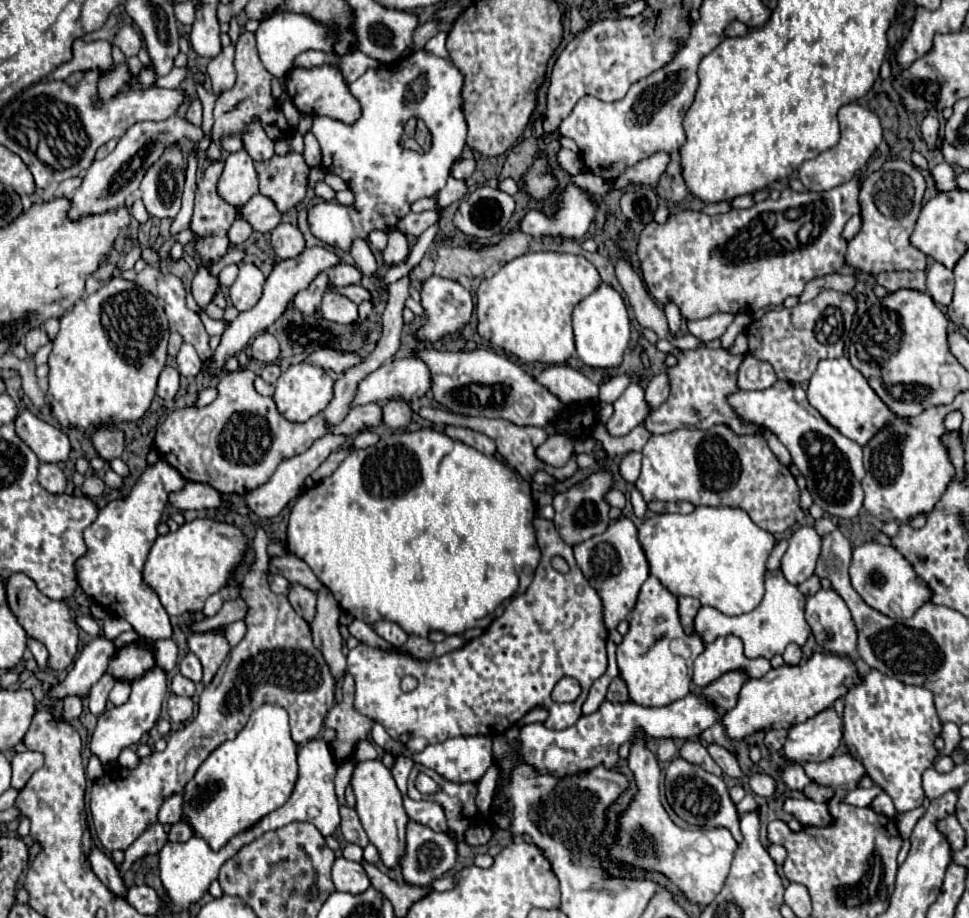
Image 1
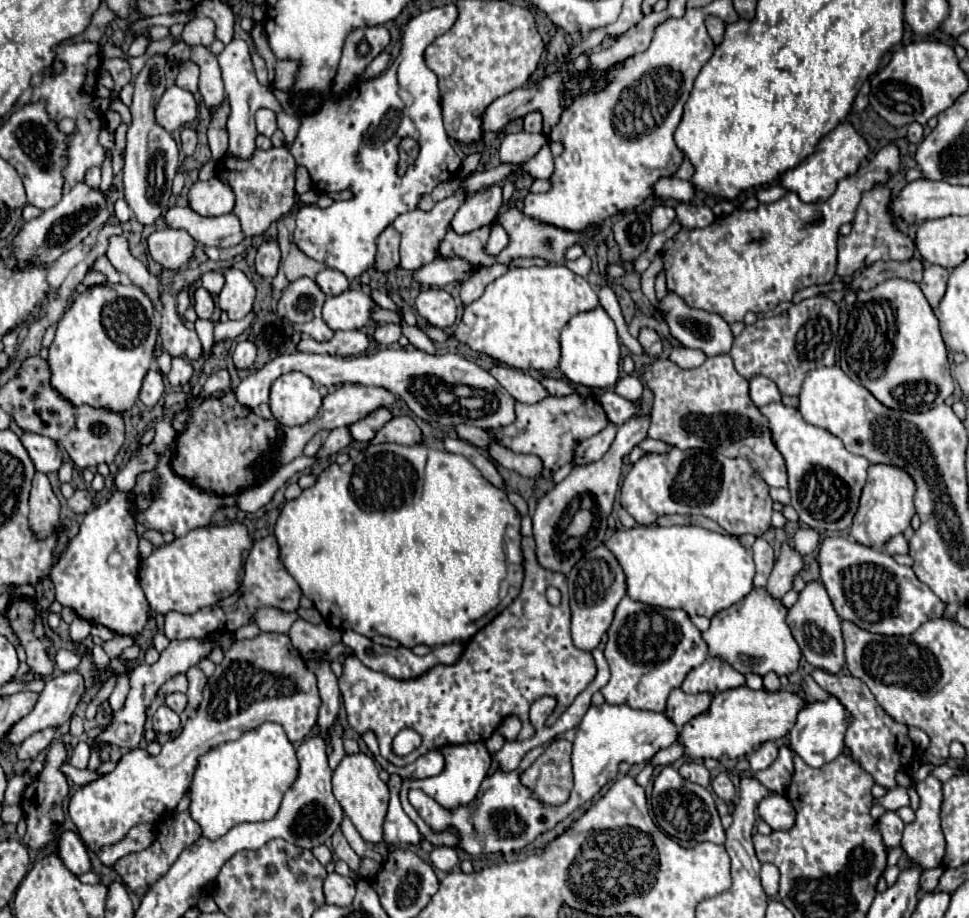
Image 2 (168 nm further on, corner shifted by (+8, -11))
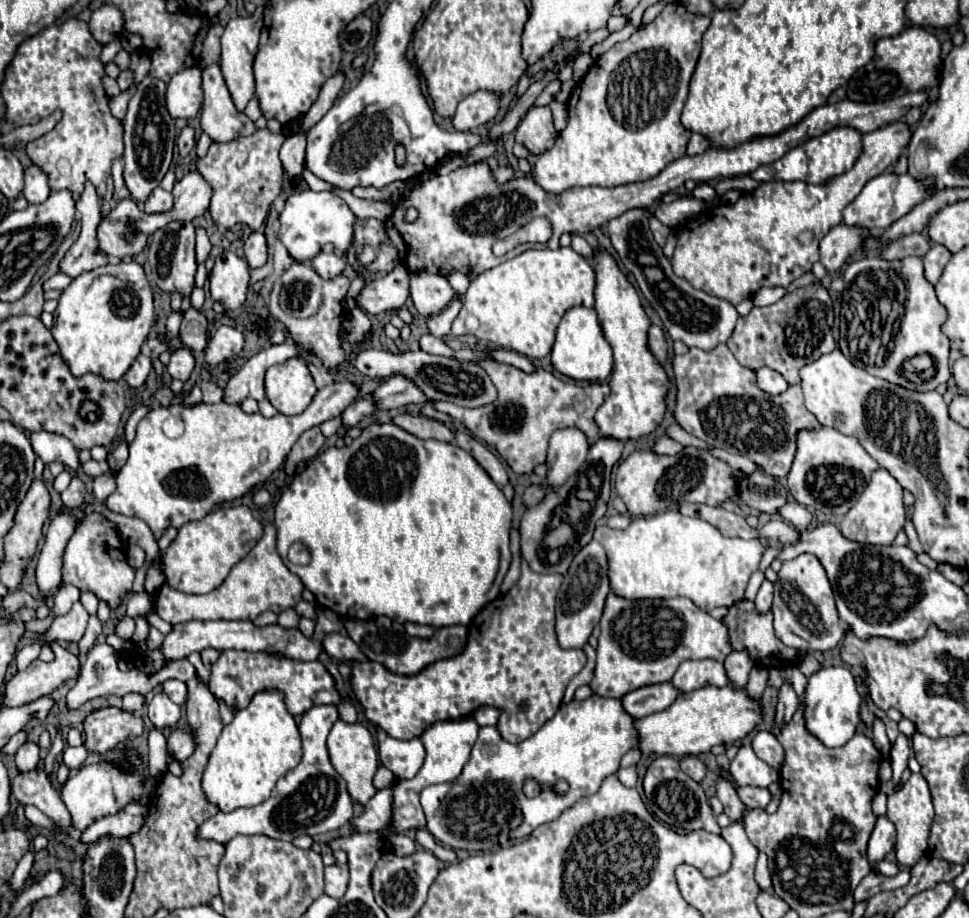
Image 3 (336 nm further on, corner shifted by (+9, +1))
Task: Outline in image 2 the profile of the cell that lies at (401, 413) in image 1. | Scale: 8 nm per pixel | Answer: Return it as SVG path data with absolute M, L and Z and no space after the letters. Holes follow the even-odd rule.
M395 416L373 438L373 444L379 444L379 442L395 442L395 444L413 446L421 442L421 430L409 416Z

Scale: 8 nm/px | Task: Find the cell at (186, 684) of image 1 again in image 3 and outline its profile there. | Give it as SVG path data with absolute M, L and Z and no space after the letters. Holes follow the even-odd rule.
M166 680L166 682L162 684L162 688L164 688L164 692L168 694L168 698L170 698L174 704L182 706L182 704L186 702L186 684L184 684L184 682L180 682L180 680Z

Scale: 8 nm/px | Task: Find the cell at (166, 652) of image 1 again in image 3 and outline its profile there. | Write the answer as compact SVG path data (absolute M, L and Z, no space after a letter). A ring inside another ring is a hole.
M136 616L136 618L134 618L134 622L136 622L136 630L134 630L132 642L134 642L134 644L138 644L138 642L144 642L144 640L148 638L150 624L148 624L148 622L146 622L146 618L142 618L142 616Z

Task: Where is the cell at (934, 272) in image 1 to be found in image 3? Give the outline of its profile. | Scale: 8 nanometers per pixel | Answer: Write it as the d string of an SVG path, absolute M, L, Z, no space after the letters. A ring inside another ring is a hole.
M932 244L930 252L924 256L924 274L926 274L926 278L928 278L932 284L938 282L938 278L940 278L944 266L948 264L950 256L952 256L952 254L950 254L948 248L944 248L942 244Z

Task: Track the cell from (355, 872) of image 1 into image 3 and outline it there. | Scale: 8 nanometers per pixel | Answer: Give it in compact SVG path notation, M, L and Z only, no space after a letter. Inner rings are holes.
M326 866L324 868L324 884L326 884L326 894L332 898L342 898L346 888L348 888L348 872L342 870L340 866Z

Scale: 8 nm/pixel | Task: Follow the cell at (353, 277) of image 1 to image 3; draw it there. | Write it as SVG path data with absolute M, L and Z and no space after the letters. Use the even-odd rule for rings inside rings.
M320 252L312 258L312 266L322 278L334 278L342 274L342 270L346 268L346 260L334 252L328 252L328 254Z

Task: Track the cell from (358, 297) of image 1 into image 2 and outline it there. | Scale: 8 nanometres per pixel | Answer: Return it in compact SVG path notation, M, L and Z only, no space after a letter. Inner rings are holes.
M375 308L373 310L373 320L377 322L377 324L385 324L385 322L395 322L395 324L399 324L399 316L395 314L395 312L391 312L391 310L383 310L383 308Z

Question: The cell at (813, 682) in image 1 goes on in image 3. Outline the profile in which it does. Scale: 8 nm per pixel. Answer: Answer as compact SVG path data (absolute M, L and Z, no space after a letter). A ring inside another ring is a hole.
M704 686L694 692L680 694L664 712L654 712L652 716L634 720L634 728L638 732L636 748L644 756L698 756L716 744L732 744L742 740L750 730L756 728L756 724L760 724L760 704L750 700L744 690L734 686Z

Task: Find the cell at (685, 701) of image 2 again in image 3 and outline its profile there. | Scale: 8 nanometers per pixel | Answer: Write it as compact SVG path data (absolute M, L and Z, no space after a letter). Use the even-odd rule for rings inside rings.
M672 682L652 684L652 686L636 688L626 696L622 696L622 708L632 718L644 718L652 712L666 710L678 698L678 694L680 692L672 686Z

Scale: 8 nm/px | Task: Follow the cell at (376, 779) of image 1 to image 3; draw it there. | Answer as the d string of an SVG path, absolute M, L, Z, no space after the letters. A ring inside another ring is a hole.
M338 718L328 736L328 752L330 752L330 760L332 760L334 768L348 784L348 792L350 792L352 800L366 804L376 794L376 788L372 786L372 778L378 768L378 752L376 752L372 734L358 722L348 724Z

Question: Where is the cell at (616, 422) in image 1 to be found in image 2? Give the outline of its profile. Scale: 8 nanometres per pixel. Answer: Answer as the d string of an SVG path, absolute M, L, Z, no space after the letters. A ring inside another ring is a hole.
M609 422L607 428L601 430L597 436L591 436L591 438L583 440L581 444L577 444L573 462L575 462L575 464L585 464L585 462L599 460L599 458L609 450L609 446L613 444L615 434L617 434L617 424Z

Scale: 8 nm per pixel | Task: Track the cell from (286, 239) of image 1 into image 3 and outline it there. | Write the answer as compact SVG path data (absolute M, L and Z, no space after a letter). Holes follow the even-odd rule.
M256 230L246 238L244 256L250 268L260 268L266 264L266 238L262 230Z

